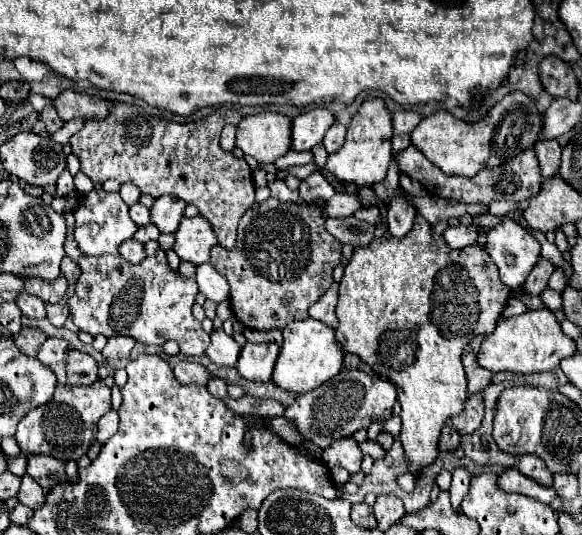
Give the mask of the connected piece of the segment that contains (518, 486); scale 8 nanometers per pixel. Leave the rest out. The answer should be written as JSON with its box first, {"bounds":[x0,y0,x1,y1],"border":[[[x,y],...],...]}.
{"bounds":[498,468,556,504],"border":[[[510,468],[506,470],[504,474],[500,474],[500,480],[498,480],[500,488],[504,488],[506,492],[518,492],[518,494],[524,494],[524,496],[530,496],[530,498],[536,498],[544,504],[550,504],[554,498],[556,498],[556,490],[552,486],[544,488],[542,484],[536,484],[532,478],[520,474],[516,468]]]}

